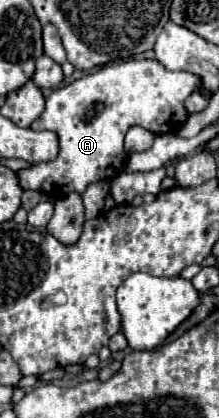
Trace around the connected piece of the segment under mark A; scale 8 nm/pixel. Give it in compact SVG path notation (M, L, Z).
M130 59L119 63L118 61L108 63L92 75L86 75L70 85L54 89L46 99L44 113L30 127L34 131L44 131L44 129L54 131L60 139L60 153L50 163L36 163L32 169L18 171L20 187L42 191L54 199L60 199L62 195L68 195L72 191L82 195L90 183L100 183L102 179L112 181L124 171L128 161L128 153L124 149L126 131L134 125L150 129L156 135L180 131L180 127L188 121L188 111L184 107L184 101L194 91L200 89L202 89L202 79L198 75L168 71L156 59Z

